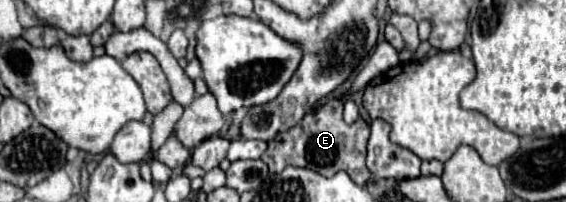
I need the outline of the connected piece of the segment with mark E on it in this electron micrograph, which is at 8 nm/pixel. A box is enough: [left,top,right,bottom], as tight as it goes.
[261,99,371,185]

